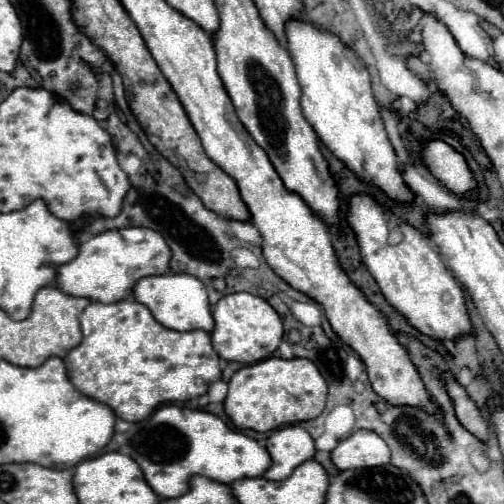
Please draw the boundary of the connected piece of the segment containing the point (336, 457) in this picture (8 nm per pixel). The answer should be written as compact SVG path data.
M361 429L339 441L331 451L331 463L337 469L381 467L389 463L389 447L377 433Z

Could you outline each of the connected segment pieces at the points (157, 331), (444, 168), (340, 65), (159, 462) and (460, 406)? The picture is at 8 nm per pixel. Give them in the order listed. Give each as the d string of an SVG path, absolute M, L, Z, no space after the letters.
M117 301L117 303L89 303L79 317L83 329L83 341L67 353L65 367L73 387L99 403L105 403L123 421L143 421L159 405L173 401L189 401L207 393L209 385L221 379L219 355L211 345L211 335L207 331L195 329L179 333L163 327L151 315L151 311L137 301Z
M425 141L423 143L423 161L431 173L455 193L467 193L475 187L473 175L455 149L443 141Z
M289 21L287 23L287 49L289 55L295 63L297 69L297 79L301 85L301 109L305 119L311 123L311 127L315 129L315 133L319 135L321 143L339 159L347 165L347 169L351 169L357 179L381 189L389 199L393 199L395 203L413 203L415 193L407 187L403 173L397 165L397 155L395 149L385 133L383 127L383 117L381 117L381 109L373 99L371 93L371 81L369 81L369 73L365 69L365 63L357 57L355 51L351 51L349 47L345 47L339 37L319 31L311 21Z
M177 405L159 407L139 429L139 433L129 443L129 455L139 463L149 487L155 495L179 497L189 485L189 477L203 475L217 483L233 483L243 477L261 477L271 465L271 457L265 447L255 439L245 437L229 429L219 417Z
M445 375L447 377L447 391L455 403L455 413L457 413L457 419L463 423L465 429L469 429L473 435L477 435L479 439L485 439L487 437L487 423L485 419L481 417L479 409L475 407L475 403L467 397L465 389L451 377L451 375Z

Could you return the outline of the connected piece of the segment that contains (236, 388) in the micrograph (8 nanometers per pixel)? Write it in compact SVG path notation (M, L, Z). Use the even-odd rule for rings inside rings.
M269 357L241 367L229 381L225 413L237 429L271 431L281 425L311 421L321 415L327 399L327 383L309 359Z

